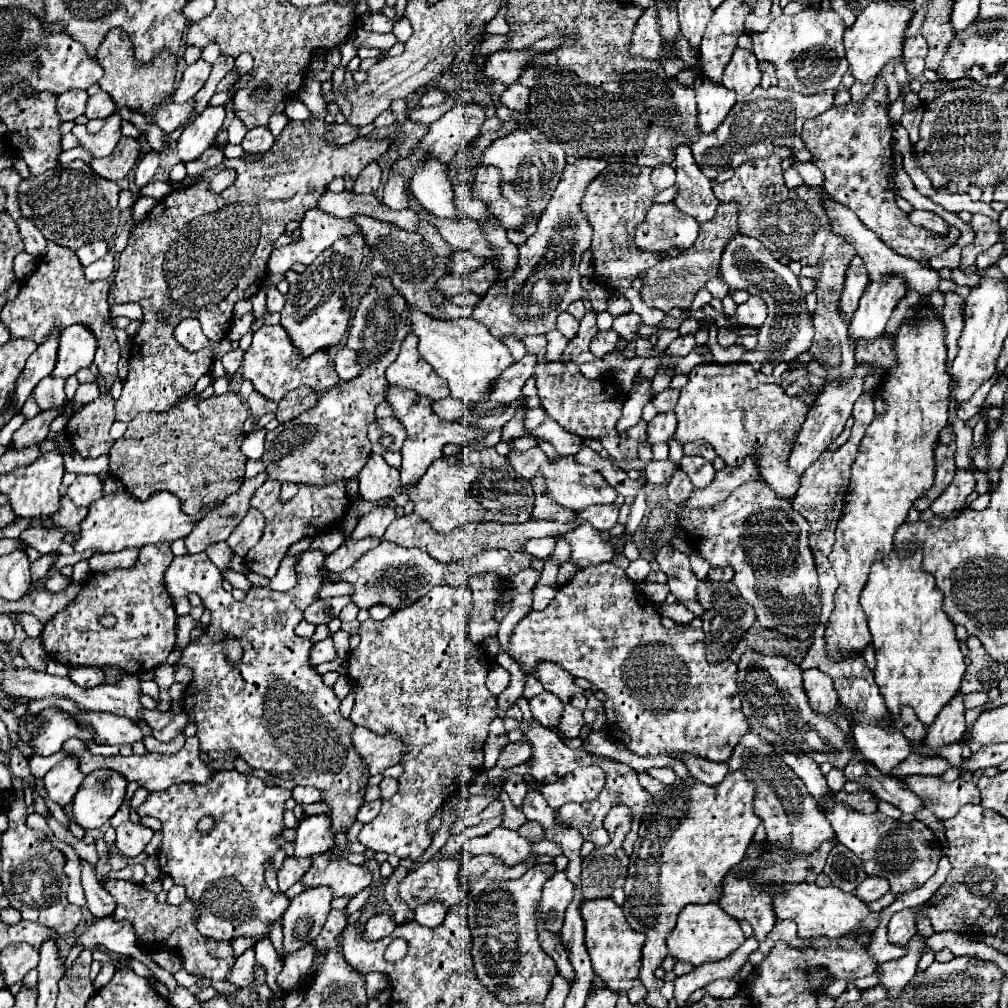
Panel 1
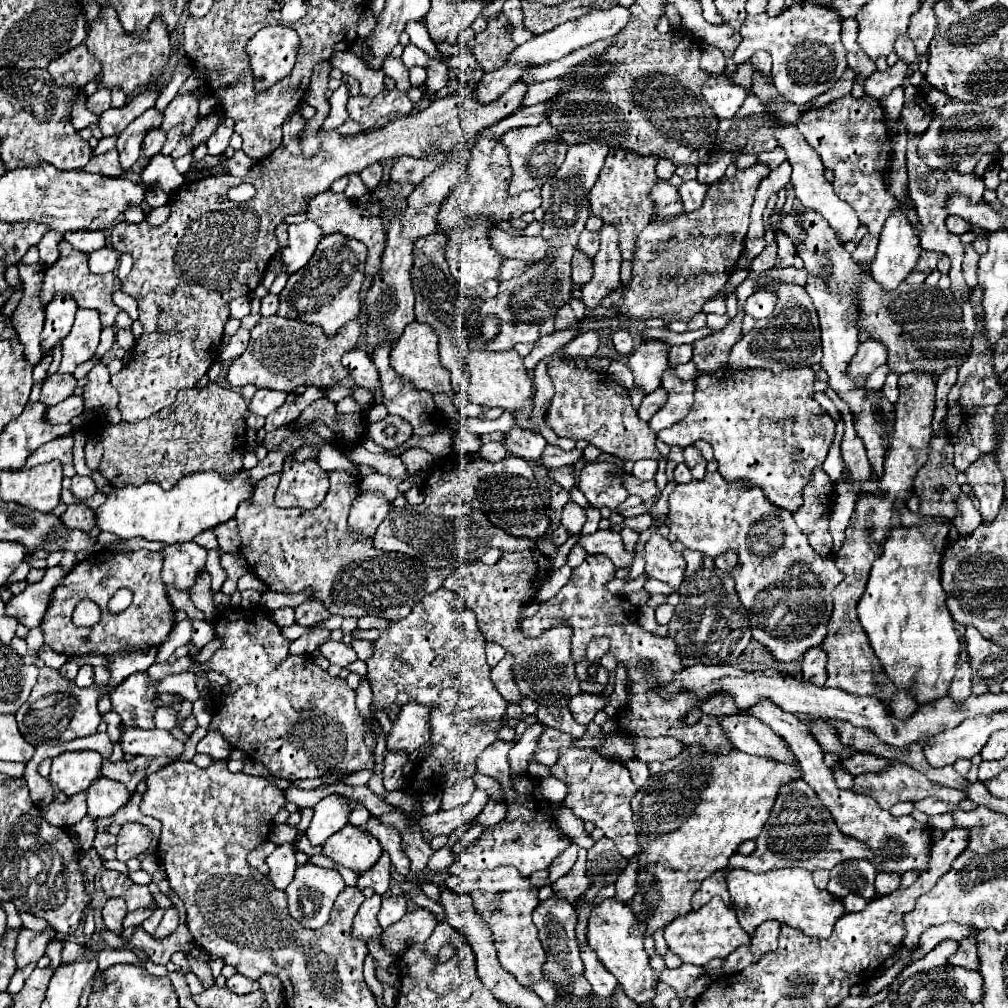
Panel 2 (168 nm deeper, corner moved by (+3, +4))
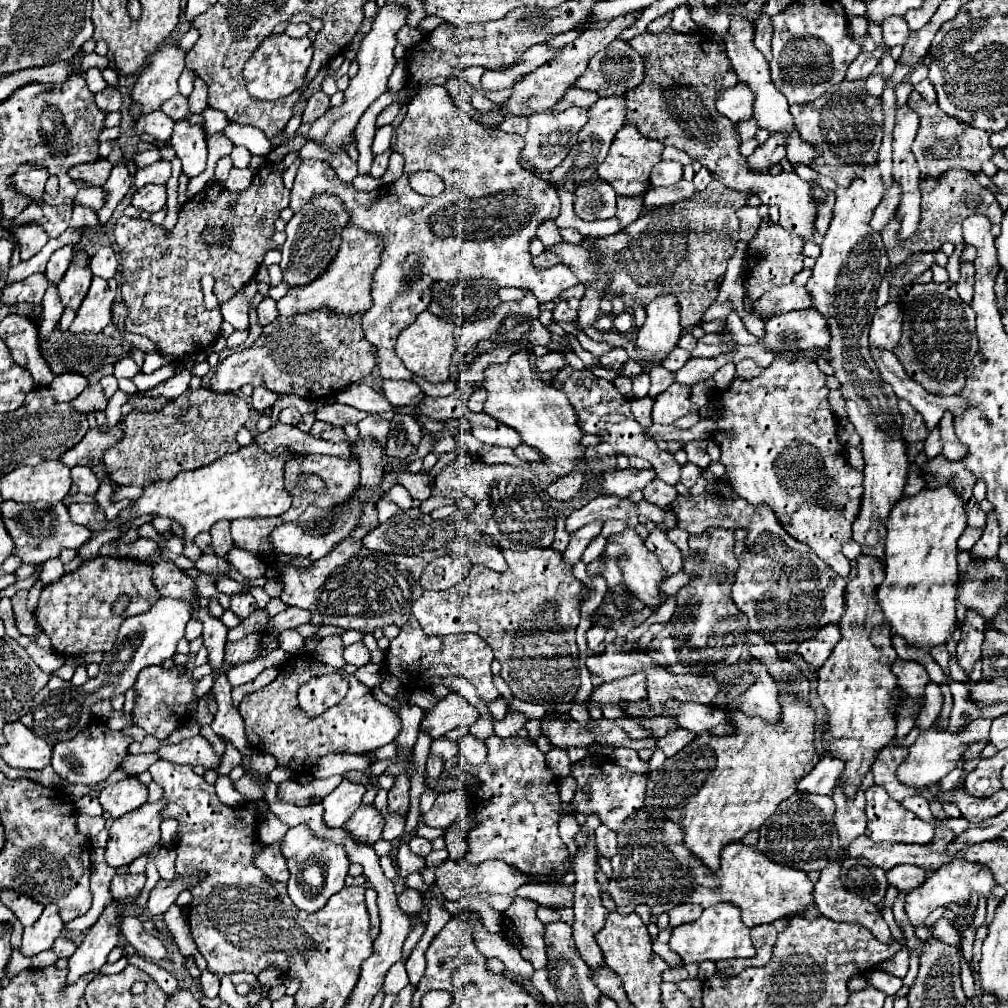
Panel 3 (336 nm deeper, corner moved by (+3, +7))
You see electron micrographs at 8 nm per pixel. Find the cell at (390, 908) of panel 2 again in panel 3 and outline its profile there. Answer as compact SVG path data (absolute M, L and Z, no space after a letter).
M406 889L402 895L398 895L398 903L404 913L418 913L424 909L424 897L418 889Z

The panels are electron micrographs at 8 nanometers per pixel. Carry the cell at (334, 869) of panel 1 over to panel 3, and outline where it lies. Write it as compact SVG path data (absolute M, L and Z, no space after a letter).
M360 805L344 827L350 835L364 839L368 845L374 845L382 837L384 817L374 805Z

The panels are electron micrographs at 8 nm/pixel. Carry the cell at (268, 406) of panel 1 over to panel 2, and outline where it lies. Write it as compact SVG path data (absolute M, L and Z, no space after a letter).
M256 390L254 398L250 400L250 412L254 416L268 416L276 408L282 406L282 400L286 400L286 394L274 392L274 390Z

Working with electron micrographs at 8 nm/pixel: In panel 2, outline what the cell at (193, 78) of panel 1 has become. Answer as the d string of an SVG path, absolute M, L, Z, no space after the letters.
M194 92L190 94L176 94L174 100L164 110L164 122L161 124L163 132L169 132L174 124L184 124L182 134L188 134L192 126L198 122L198 98Z

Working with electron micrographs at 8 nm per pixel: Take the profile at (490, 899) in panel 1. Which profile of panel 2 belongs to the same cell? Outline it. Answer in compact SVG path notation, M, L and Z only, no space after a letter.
M512 866L498 870L464 870L462 874L452 874L446 880L446 888L470 896L478 916L488 924L492 932L492 942L498 952L500 966L510 972L524 988L532 988L538 982L552 982L544 972L546 952L538 940L538 930L532 922L532 910L538 904L538 888L530 878L520 876Z

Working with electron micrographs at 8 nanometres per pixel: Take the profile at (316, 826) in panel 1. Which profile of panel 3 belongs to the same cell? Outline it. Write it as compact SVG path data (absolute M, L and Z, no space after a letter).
M342 779L342 783L322 801L326 827L342 827L360 807L364 793L366 787L362 783Z

